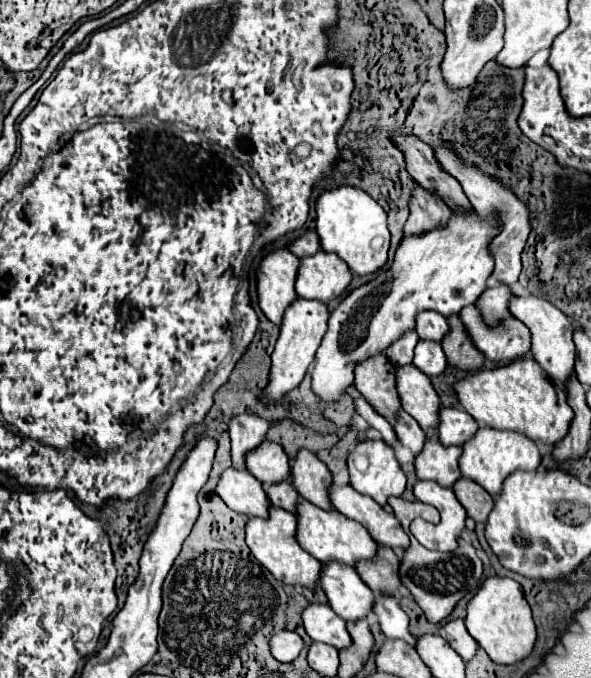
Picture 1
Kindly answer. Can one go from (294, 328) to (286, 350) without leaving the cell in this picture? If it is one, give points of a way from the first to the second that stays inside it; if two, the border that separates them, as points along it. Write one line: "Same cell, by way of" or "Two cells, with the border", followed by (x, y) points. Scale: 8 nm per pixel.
Same cell, by way of (284, 349)

